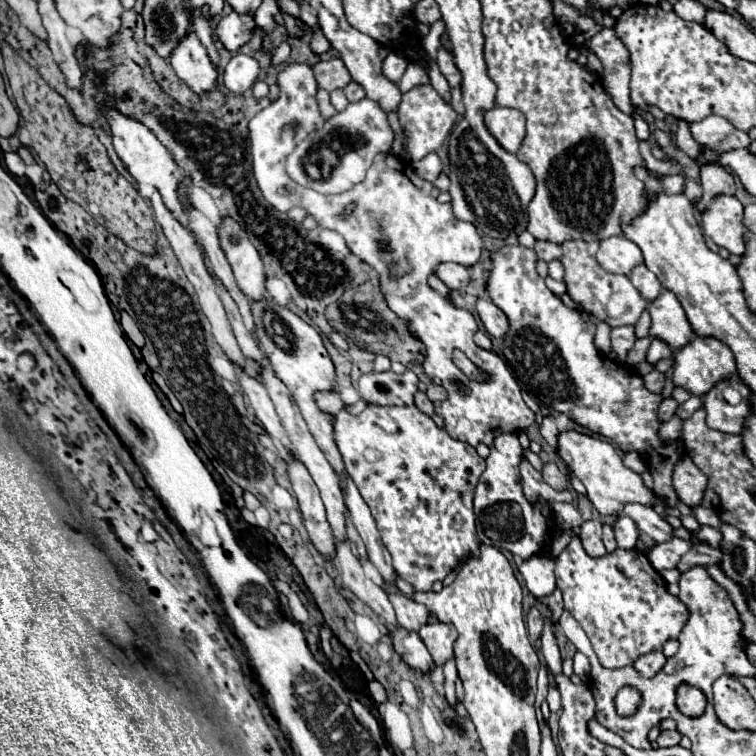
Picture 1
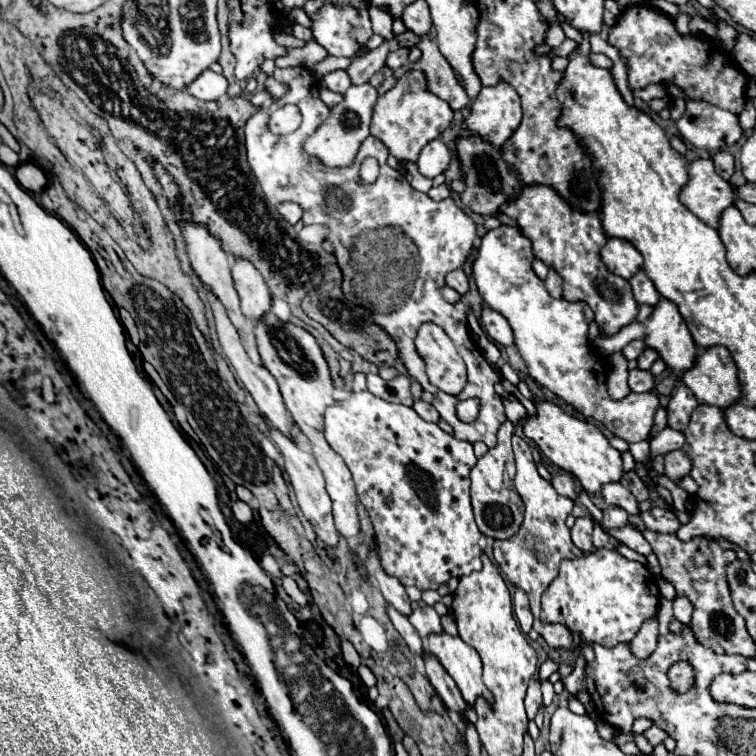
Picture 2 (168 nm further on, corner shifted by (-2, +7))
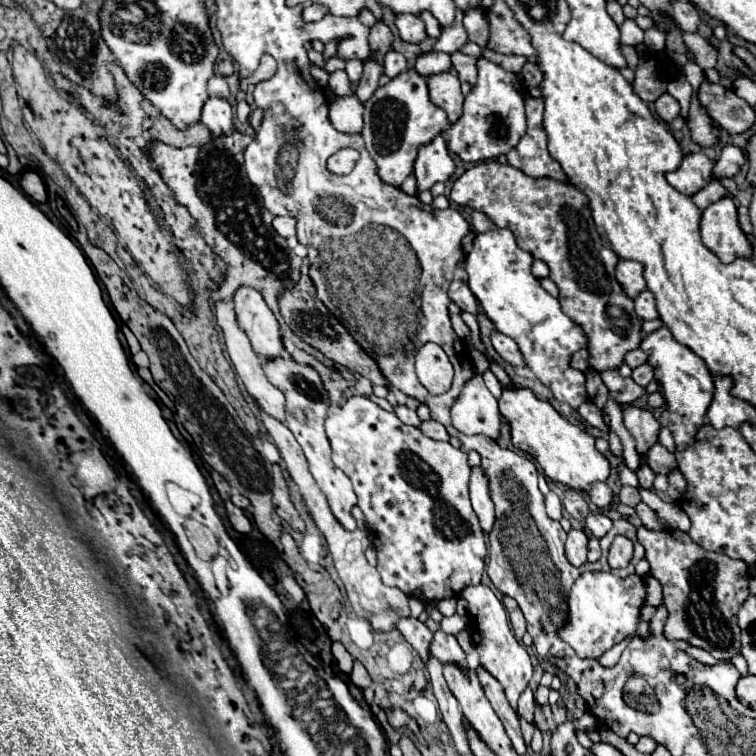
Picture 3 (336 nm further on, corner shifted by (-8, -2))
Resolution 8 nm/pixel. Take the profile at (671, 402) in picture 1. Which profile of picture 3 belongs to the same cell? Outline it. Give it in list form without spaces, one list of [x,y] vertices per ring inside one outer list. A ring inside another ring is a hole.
[[[642,455],[640,457],[642,459],[642,467],[638,469],[638,481],[640,481],[640,485],[642,487],[646,487],[646,489],[650,489],[652,487],[652,481],[654,481],[654,477],[656,477],[656,473],[646,465],[646,455]]]

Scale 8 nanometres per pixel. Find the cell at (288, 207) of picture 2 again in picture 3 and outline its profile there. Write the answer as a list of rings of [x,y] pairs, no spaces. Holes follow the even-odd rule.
[[[274,217],[274,221],[272,221],[274,229],[276,229],[282,237],[292,237],[292,235],[296,235],[296,223],[298,223],[298,221],[294,221],[294,217]]]

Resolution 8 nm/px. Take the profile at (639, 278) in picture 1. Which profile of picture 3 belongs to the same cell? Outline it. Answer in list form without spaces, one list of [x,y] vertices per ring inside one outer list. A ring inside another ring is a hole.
[[[646,289],[642,291],[636,299],[634,299],[634,305],[636,305],[636,315],[640,319],[658,319],[658,309],[654,305],[654,295]]]

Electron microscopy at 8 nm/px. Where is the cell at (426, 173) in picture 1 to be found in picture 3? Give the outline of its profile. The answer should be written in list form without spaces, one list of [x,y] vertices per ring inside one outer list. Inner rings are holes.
[[[440,135],[420,149],[420,155],[414,163],[414,175],[418,179],[420,191],[430,189],[438,181],[448,181],[454,171],[454,159],[450,157],[446,141]]]

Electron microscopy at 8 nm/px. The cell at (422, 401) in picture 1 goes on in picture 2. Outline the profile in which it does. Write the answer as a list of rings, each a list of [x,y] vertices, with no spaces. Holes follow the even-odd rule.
[[[418,400],[418,402],[414,402],[412,408],[414,408],[416,414],[418,414],[422,420],[426,420],[426,422],[438,422],[438,420],[440,420],[440,416],[438,416],[436,408],[432,408],[432,404],[426,404],[426,402]]]

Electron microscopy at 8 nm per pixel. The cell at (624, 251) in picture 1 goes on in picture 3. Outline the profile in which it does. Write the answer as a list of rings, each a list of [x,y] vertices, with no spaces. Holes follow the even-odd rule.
[[[620,259],[616,265],[616,279],[632,299],[646,289],[646,281],[642,277],[642,265],[638,265],[638,261]]]

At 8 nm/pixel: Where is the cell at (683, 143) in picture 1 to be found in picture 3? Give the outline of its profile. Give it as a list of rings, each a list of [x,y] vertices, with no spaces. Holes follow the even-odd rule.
[[[732,145],[724,147],[720,159],[716,161],[714,175],[716,177],[734,177],[742,169],[744,163],[746,163],[746,157],[738,147],[732,147]]]

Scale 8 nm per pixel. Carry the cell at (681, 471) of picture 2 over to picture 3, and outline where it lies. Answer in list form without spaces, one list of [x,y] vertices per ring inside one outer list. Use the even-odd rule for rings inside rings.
[[[656,443],[648,449],[648,465],[656,471],[656,473],[662,473],[662,475],[668,475],[670,471],[678,469],[678,463],[674,461],[674,453],[668,451],[664,445]]]

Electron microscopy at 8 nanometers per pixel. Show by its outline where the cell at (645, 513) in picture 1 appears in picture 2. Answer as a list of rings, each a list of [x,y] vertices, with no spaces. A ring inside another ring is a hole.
[[[618,482],[604,484],[604,486],[600,488],[600,496],[602,496],[604,502],[610,504],[610,506],[620,506],[620,508],[624,508],[628,514],[640,514],[640,512],[638,512],[638,502],[636,502],[636,498],[634,498],[626,488],[622,488]]]

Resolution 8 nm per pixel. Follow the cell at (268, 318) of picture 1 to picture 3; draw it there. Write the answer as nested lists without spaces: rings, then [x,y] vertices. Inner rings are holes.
[[[284,357],[262,359],[262,369],[264,369],[268,381],[274,387],[278,387],[286,397],[286,425],[296,435],[296,441],[304,449],[304,455],[310,465],[310,473],[316,479],[322,493],[326,495],[334,517],[346,531],[356,531],[356,519],[352,517],[352,507],[358,503],[358,499],[350,485],[350,479],[346,477],[346,473],[342,473],[342,469],[338,469],[334,465],[334,461],[330,457],[330,441],[324,431],[330,399],[328,399],[328,391],[324,389],[320,375],[308,363],[298,363],[294,359],[284,359]]]

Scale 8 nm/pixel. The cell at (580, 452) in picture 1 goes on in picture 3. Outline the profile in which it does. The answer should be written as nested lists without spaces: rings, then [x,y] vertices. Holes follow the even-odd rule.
[[[504,389],[498,405],[500,413],[510,421],[512,443],[530,457],[534,457],[546,477],[586,493],[590,491],[590,485],[598,481],[608,481],[612,467],[610,461],[596,449],[596,439],[582,427],[566,421],[548,401],[538,399],[530,389]]]

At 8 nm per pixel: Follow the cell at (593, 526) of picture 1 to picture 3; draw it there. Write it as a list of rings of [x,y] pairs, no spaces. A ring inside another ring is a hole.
[[[572,529],[566,539],[566,557],[574,567],[580,567],[586,563],[588,555],[588,535],[580,529]]]

